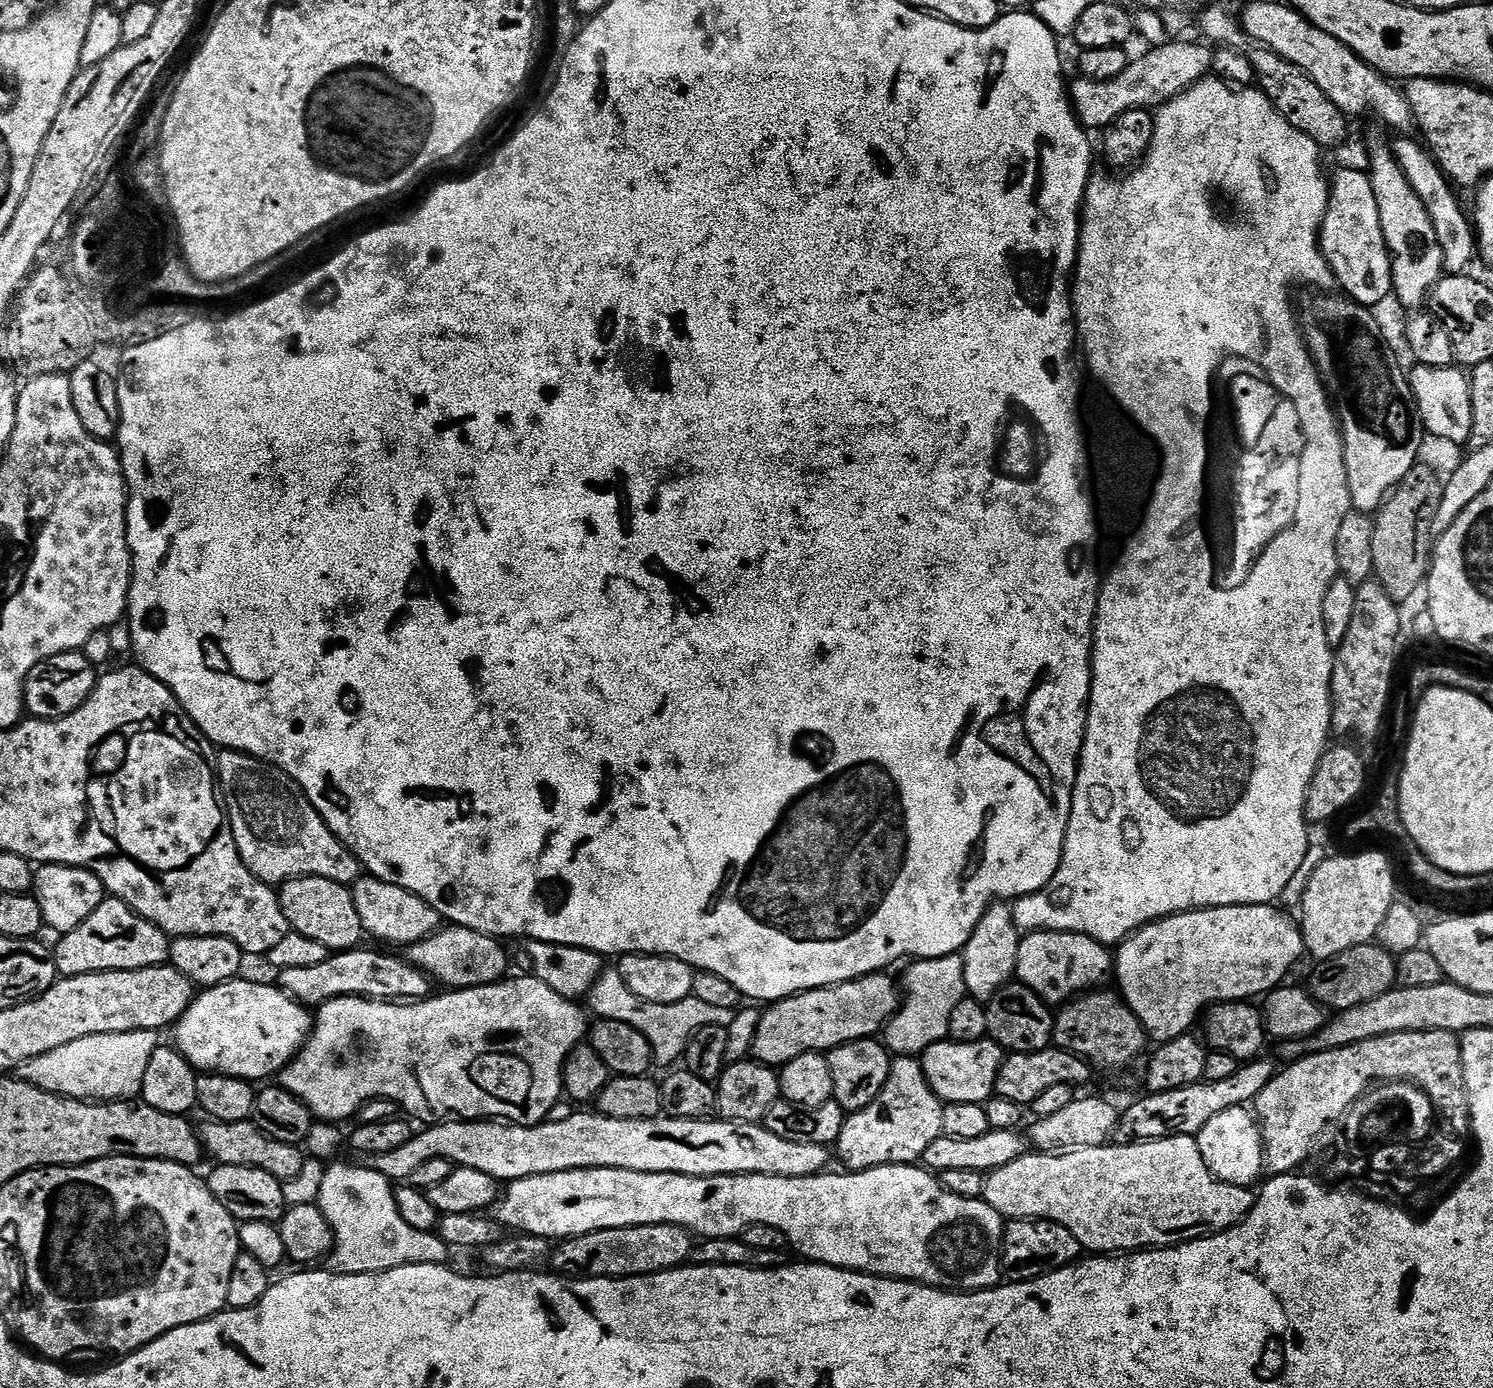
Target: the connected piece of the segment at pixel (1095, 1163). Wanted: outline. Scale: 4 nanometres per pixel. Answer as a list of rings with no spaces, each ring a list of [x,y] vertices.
[[[1175,1136],[1174,1138],[1166,1138],[1165,1140],[1146,1140],[1138,1144],[1118,1144],[1113,1143],[1111,1146],[1103,1148],[1075,1148],[1073,1152],[1057,1152],[1055,1154],[1025,1154],[1020,1156],[1014,1162],[1010,1162],[1001,1168],[995,1168],[993,1172],[987,1173],[984,1181],[984,1195],[982,1197],[990,1206],[994,1206],[994,1210],[998,1210],[998,1214],[1007,1218],[1008,1220],[1053,1220],[1062,1226],[1066,1226],[1066,1230],[1070,1230],[1070,1234],[1074,1234],[1074,1238],[1078,1238],[1081,1249],[1087,1250],[1092,1254],[1131,1254],[1137,1250],[1151,1250],[1154,1248],[1171,1248],[1173,1244],[1186,1244],[1189,1240],[1201,1240],[1203,1236],[1212,1236],[1215,1232],[1225,1232],[1227,1228],[1233,1228],[1235,1224],[1240,1224],[1250,1214],[1250,1210],[1256,1204],[1256,1196],[1253,1189],[1243,1188],[1240,1185],[1230,1185],[1226,1181],[1220,1180],[1207,1169],[1206,1162],[1199,1153],[1199,1146],[1197,1146],[1195,1139],[1190,1136]]]

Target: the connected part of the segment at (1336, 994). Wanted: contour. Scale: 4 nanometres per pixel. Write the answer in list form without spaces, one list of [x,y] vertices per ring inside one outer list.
[[[1379,942],[1354,946],[1342,954],[1329,960],[1319,961],[1316,973],[1312,976],[1310,991],[1325,1009],[1337,1013],[1350,1010],[1354,1006],[1362,1006],[1382,994],[1386,994],[1397,983],[1398,960],[1391,952],[1386,951]]]

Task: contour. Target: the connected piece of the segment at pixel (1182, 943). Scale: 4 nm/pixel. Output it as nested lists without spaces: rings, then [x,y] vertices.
[[[1239,904],[1238,906],[1226,906],[1225,908],[1198,908],[1195,912],[1179,912],[1176,916],[1168,916],[1165,920],[1156,920],[1152,924],[1146,924],[1133,932],[1123,944],[1119,945],[1114,952],[1114,980],[1120,983],[1119,995],[1125,1004],[1130,1005],[1134,1014],[1142,1022],[1149,1037],[1156,1042],[1177,1040],[1189,1031],[1188,1028],[1196,1019],[1201,1019],[1202,1013],[1211,1008],[1213,1004],[1225,1002],[1248,1002],[1261,994],[1267,994],[1274,988],[1279,988],[1285,983],[1288,971],[1300,960],[1300,955],[1305,955],[1304,936],[1300,932],[1300,925],[1295,919],[1292,920],[1284,912],[1279,912],[1272,904]]]

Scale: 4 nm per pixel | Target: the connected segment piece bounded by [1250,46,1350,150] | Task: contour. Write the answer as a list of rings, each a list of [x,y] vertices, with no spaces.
[[[1256,46],[1253,49],[1253,52],[1250,52],[1250,59],[1256,71],[1258,87],[1270,98],[1270,102],[1279,110],[1280,116],[1286,118],[1290,126],[1302,130],[1302,134],[1306,134],[1315,144],[1319,144],[1321,149],[1328,150],[1328,148],[1338,147],[1348,136],[1349,117],[1345,116],[1342,110],[1338,110],[1338,106],[1334,106],[1334,102],[1330,102],[1330,98],[1326,98],[1322,90],[1318,90],[1318,86],[1301,68],[1286,62],[1278,54],[1271,52],[1269,48]]]

